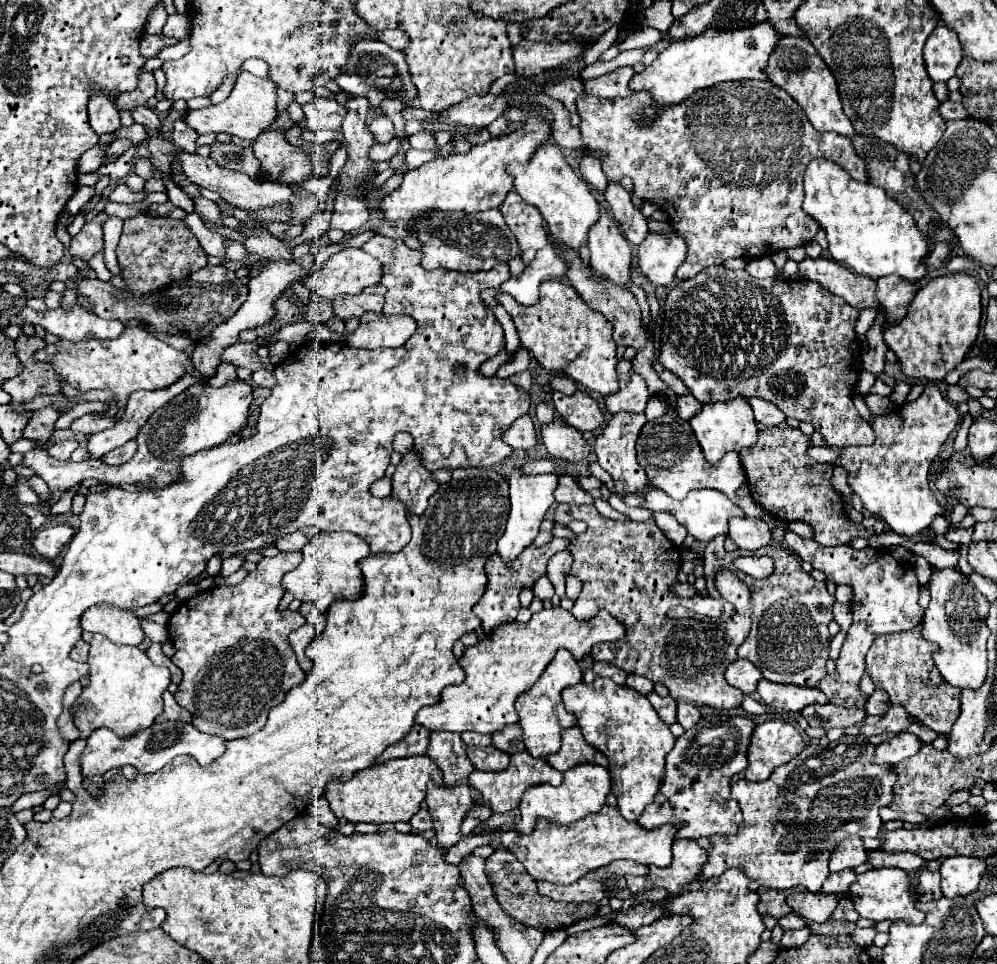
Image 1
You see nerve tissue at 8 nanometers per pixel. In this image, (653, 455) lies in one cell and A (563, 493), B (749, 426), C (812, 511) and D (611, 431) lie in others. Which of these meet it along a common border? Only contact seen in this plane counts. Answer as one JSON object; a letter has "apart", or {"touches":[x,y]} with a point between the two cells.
{"A":"apart","B":{"touches":[701,448]},"C":{"touches":[742,466]},"D":{"touches":[635,448]}}

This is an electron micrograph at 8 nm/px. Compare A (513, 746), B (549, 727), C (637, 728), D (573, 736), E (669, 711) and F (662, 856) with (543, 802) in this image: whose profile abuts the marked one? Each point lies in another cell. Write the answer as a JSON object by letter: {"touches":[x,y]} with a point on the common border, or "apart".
{"A":"apart","B":"apart","C":{"touches":[611,778]},"D":{"touches":[587,762]},"E":"apart","F":{"touches":[554,822]}}

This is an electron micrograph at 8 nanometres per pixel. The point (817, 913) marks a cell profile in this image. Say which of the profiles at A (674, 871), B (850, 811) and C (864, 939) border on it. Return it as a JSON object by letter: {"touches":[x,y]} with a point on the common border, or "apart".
{"A":"apart","B":{"touches":[812,891]},"C":"apart"}

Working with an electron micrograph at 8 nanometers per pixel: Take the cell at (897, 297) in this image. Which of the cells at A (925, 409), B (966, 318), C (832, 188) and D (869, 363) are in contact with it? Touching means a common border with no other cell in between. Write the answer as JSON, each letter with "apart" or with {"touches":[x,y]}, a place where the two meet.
{"A":"apart","B":{"touches":[905,312]},"C":{"touches":[898,278]},"D":{"touches":[881,322]}}

